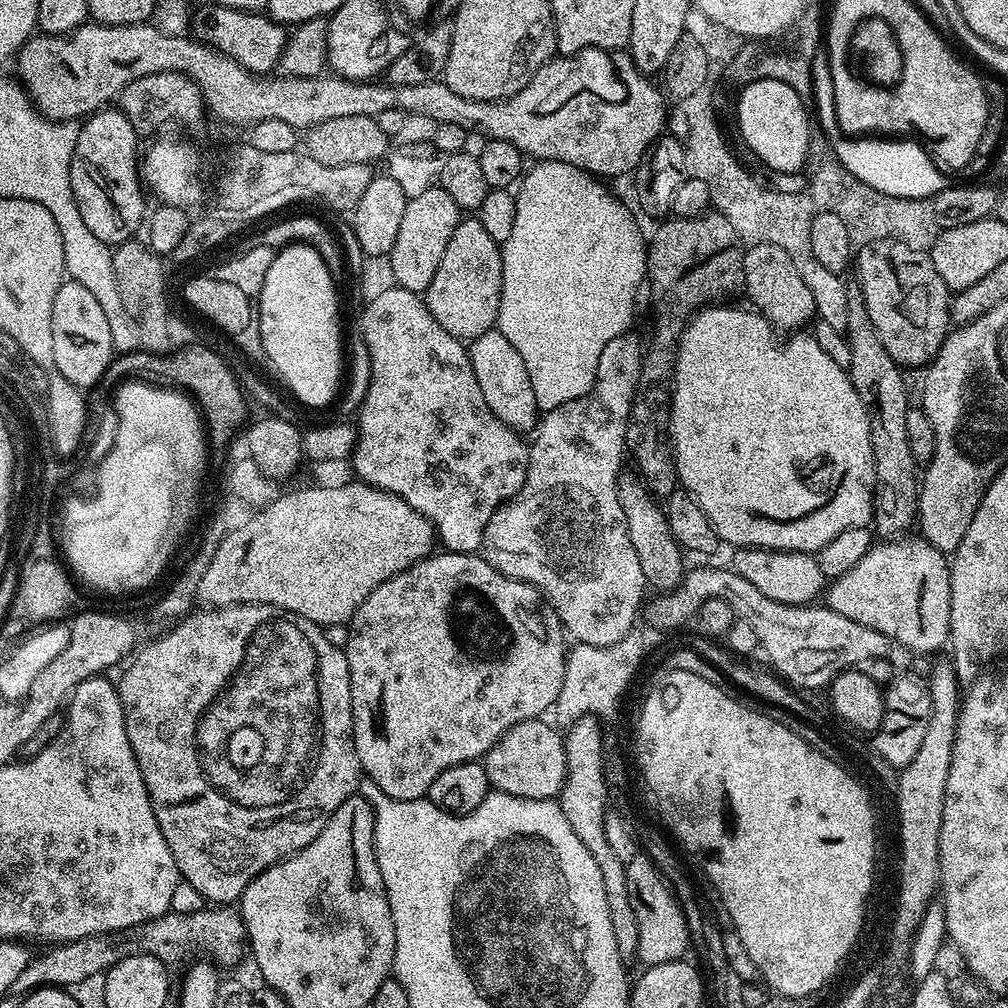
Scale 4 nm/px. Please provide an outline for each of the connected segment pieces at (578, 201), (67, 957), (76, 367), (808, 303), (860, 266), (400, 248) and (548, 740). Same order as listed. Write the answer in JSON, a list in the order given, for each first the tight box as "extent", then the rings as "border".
[{"extent":[498,160,648,413],"border":[[[557,160],[533,165],[519,181],[514,231],[502,246],[504,277],[498,331],[522,354],[526,374],[534,385],[534,398],[540,412],[546,413],[589,392],[606,342],[633,327],[636,295],[642,292],[648,270],[648,246],[631,210],[619,204],[597,177]]]},{"extent":[11,906,247,994],"border":[[[210,906],[192,914],[182,914],[169,910],[158,918],[122,930],[88,935],[86,938],[72,940],[70,943],[55,945],[50,951],[33,960],[22,970],[12,983],[11,991],[26,994],[41,987],[71,988],[82,979],[93,974],[105,973],[123,958],[150,956],[158,958],[165,965],[179,960],[180,955],[190,948],[208,950],[217,965],[234,966],[247,953],[247,932],[244,920],[237,909],[230,906]]]},{"extent":[52,279,114,388],"border":[[[65,279],[54,294],[52,311],[52,329],[54,330],[54,362],[56,372],[64,375],[72,384],[88,388],[101,379],[105,379],[108,365],[114,359],[114,349],[110,338],[110,322],[106,322],[106,313],[102,305],[78,282]]]},{"extent":[744,244,816,330],"border":[[[752,244],[744,253],[744,288],[753,300],[755,311],[766,317],[768,323],[777,330],[800,330],[804,323],[813,319],[816,307],[814,297],[806,282],[802,282],[799,267],[793,263],[794,257],[786,250],[773,244]]]},{"extent":[854,240,950,369],"border":[[[874,240],[859,245],[854,256],[854,276],[862,286],[866,310],[874,322],[874,330],[878,330],[882,338],[882,346],[886,346],[886,354],[890,354],[890,358],[905,369],[916,368],[919,364],[924,366],[932,361],[950,331],[950,290],[942,278],[938,278],[931,255],[927,251],[910,249],[902,242]]]},{"extent":[388,187,462,294],"border":[[[432,187],[423,191],[419,196],[409,199],[406,214],[402,214],[402,222],[398,225],[398,238],[394,238],[394,246],[388,256],[396,279],[395,287],[421,294],[427,292],[430,278],[434,278],[434,270],[438,270],[438,262],[442,262],[442,253],[446,251],[446,246],[450,243],[450,234],[454,234],[461,219],[462,209],[454,202],[454,198],[450,198],[450,194],[446,194],[446,190],[442,187]]]},{"extent":[482,718,566,800],"border":[[[537,718],[518,722],[518,726],[506,730],[506,734],[502,734],[502,738],[498,738],[498,742],[494,742],[492,749],[483,756],[482,763],[486,770],[486,778],[495,791],[514,794],[514,798],[534,800],[550,800],[559,797],[560,787],[564,785],[566,774],[564,737],[559,731],[556,733],[546,721],[547,719]]]}]

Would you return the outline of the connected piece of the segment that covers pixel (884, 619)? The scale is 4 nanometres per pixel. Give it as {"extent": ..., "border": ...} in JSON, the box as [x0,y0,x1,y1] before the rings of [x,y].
{"extent":[826,534,950,654],"border":[[[908,534],[903,538],[888,538],[873,543],[872,548],[851,570],[846,570],[826,588],[826,607],[838,614],[846,614],[853,622],[862,622],[894,642],[902,642],[914,654],[936,652],[950,640],[950,560],[930,542],[919,535]]]}

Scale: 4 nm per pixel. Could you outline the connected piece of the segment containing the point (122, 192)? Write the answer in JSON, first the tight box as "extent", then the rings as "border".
{"extent":[70,106,146,246],"border":[[[105,106],[92,113],[80,124],[80,133],[78,134],[78,142],[74,146],[74,154],[70,162],[70,186],[74,190],[74,202],[78,202],[78,211],[82,213],[82,218],[86,222],[86,226],[90,229],[101,242],[106,242],[110,246],[119,246],[121,244],[129,243],[133,239],[132,236],[136,231],[141,231],[142,225],[146,220],[146,209],[144,210],[144,194],[146,195],[145,185],[141,179],[141,169],[138,167],[138,152],[136,156],[136,140],[138,140],[138,133],[130,122],[130,118],[116,106]]]}

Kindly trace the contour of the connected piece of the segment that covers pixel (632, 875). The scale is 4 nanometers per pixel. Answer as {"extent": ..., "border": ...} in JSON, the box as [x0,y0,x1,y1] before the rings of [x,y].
{"extent":[626,854,690,965],"border":[[[637,854],[627,864],[626,890],[630,890],[630,906],[634,906],[634,918],[638,920],[636,956],[641,960],[641,965],[669,964],[672,960],[681,959],[684,951],[690,948],[686,918],[675,892],[648,854]]]}

